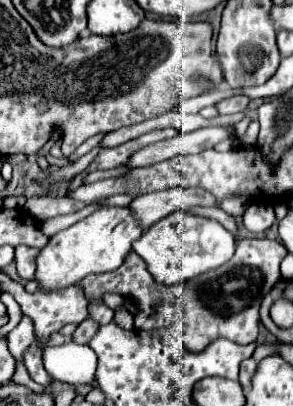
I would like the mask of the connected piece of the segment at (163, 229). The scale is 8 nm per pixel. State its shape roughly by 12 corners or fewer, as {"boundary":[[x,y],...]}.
{"boundary":[[173,212],[133,242],[159,284],[215,270],[235,252],[217,220]]}

